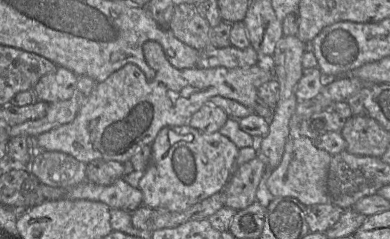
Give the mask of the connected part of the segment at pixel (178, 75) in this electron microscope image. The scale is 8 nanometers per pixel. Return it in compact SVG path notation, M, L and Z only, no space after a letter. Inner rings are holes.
M146 41L142 49L146 63L156 72L152 81L135 64L124 65L105 81L96 83L71 123L33 138L34 154L54 151L85 164L102 160L123 164L142 147L151 145L162 128L187 125L191 116L213 96L235 100L266 121L271 120L273 109L259 98L258 88L275 78L272 69L257 64L247 68L177 69L168 62L159 43Z

